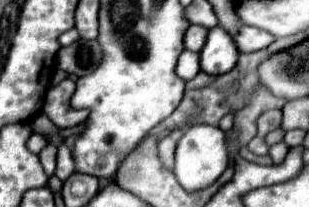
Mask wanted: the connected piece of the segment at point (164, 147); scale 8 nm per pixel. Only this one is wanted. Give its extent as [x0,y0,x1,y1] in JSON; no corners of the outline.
[159,129,183,169]

